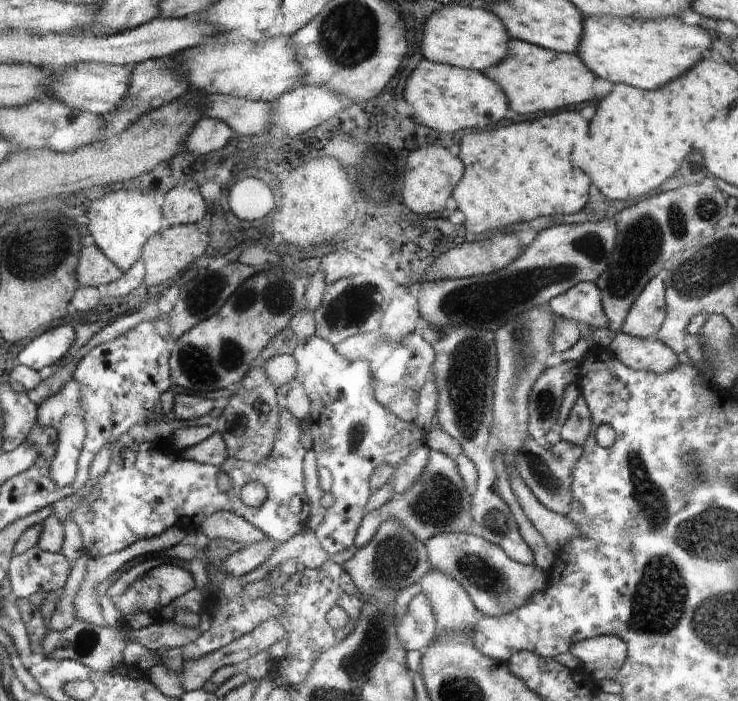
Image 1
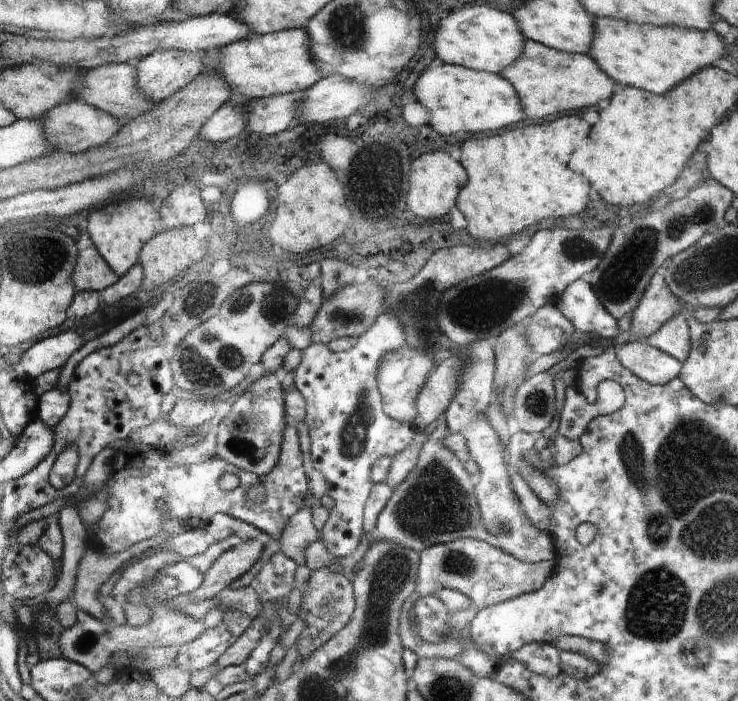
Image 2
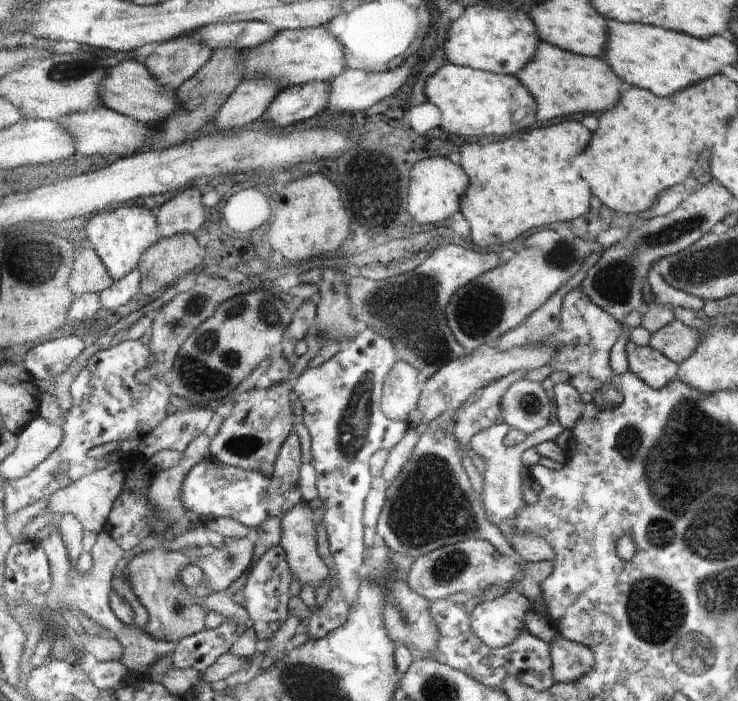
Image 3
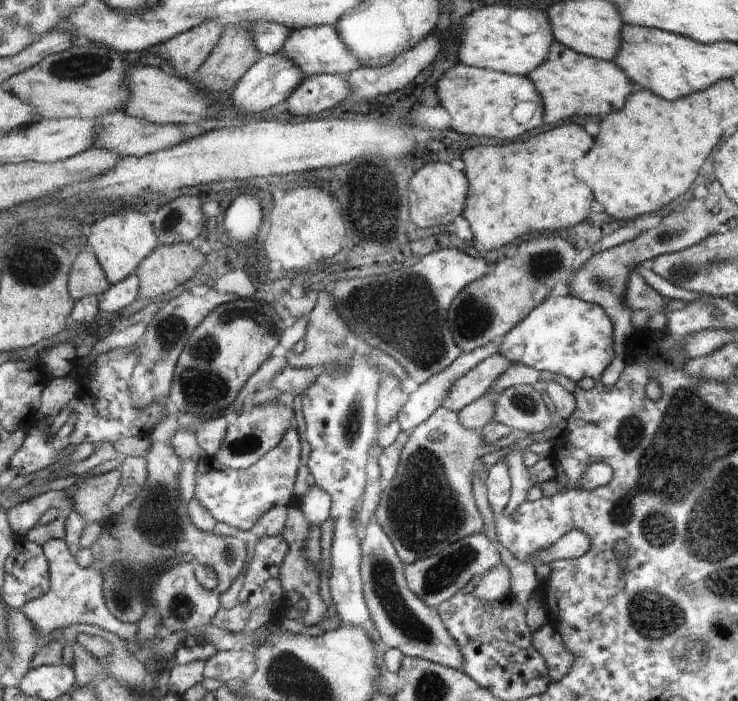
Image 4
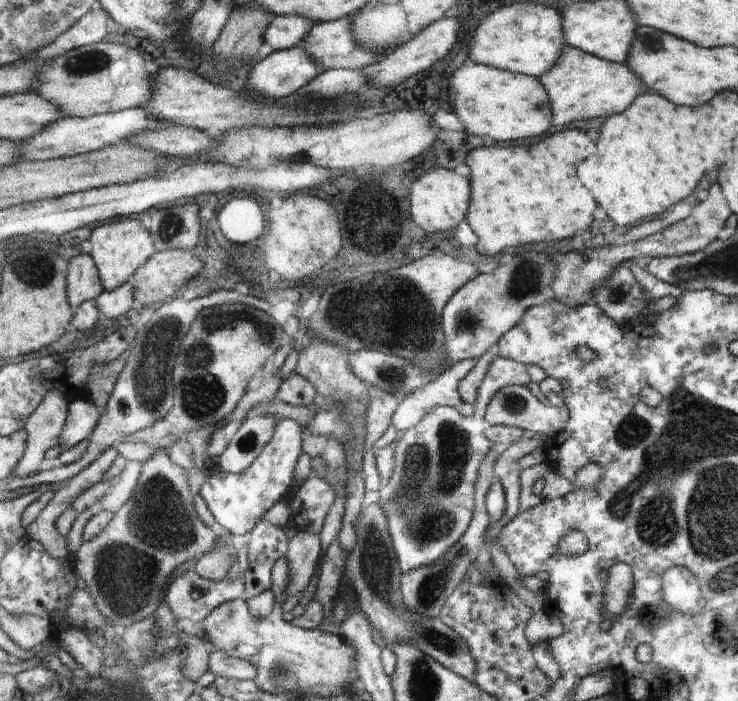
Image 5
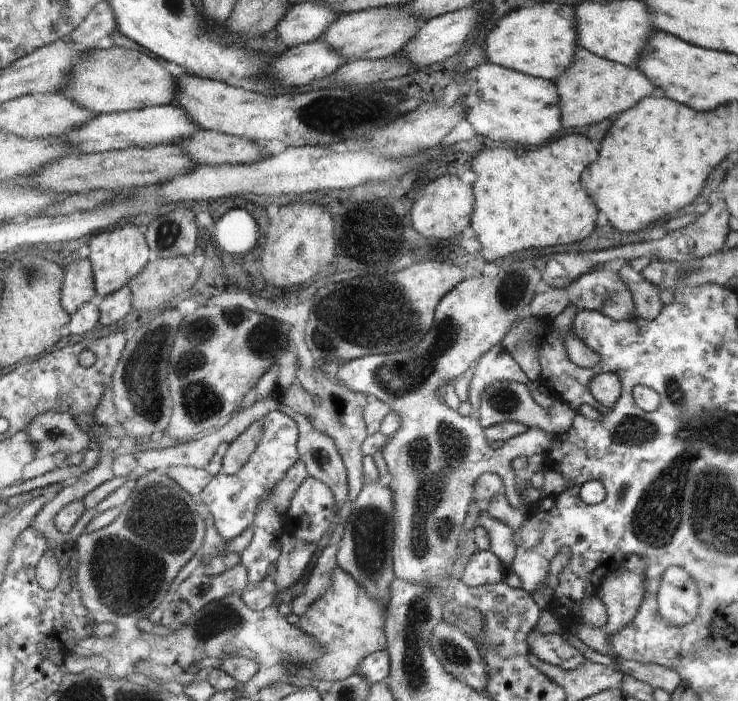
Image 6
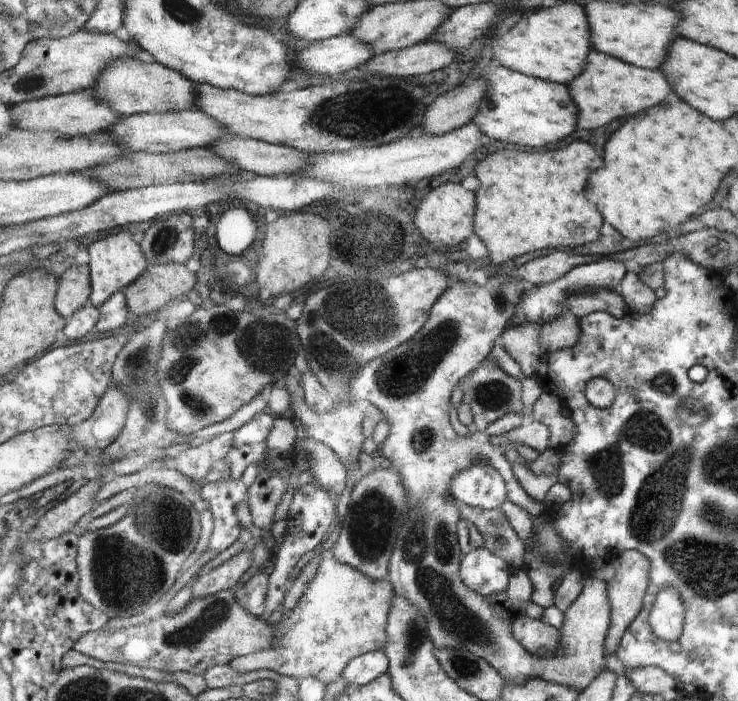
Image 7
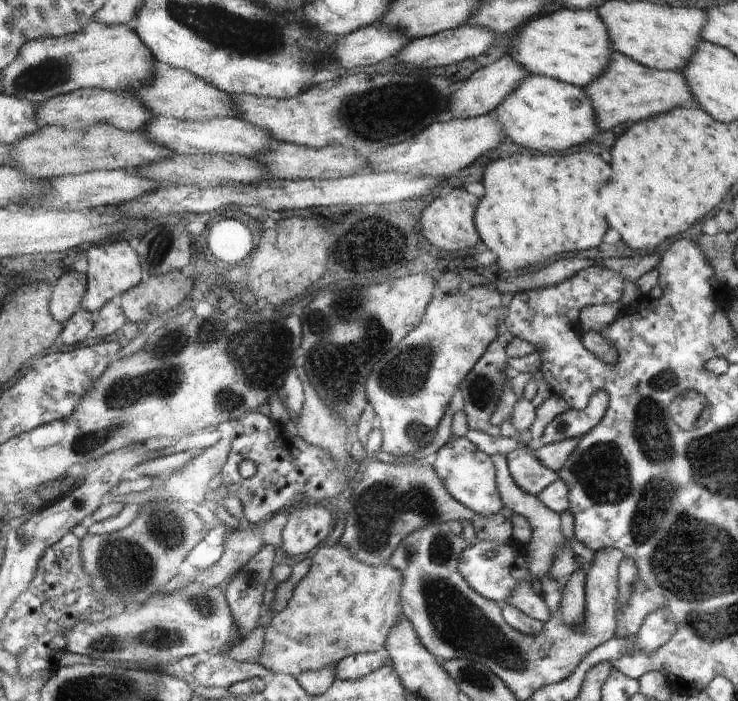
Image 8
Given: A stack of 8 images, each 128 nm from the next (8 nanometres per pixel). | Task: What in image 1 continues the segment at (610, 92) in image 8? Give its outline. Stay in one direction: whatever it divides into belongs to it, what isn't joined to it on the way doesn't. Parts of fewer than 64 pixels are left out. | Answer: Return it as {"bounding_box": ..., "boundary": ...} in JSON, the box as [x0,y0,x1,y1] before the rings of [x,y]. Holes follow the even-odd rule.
{"bounding_box":[484,39,596,116],"boundary":[[[511,39],[505,60],[490,66],[484,73],[502,87],[506,98],[509,98],[510,110],[518,116],[554,112],[596,100],[596,73],[576,53],[557,53],[522,39]]]}

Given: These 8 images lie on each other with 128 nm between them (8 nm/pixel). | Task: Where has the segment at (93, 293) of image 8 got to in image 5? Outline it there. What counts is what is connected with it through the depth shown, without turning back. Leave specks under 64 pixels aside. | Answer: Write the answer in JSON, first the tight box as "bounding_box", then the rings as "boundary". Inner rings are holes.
{"bounding_box":[89,217,156,291],"boundary":[[[128,217],[100,225],[92,230],[90,244],[92,250],[89,254],[97,264],[105,291],[114,290],[121,284],[131,281],[136,270],[156,251],[150,234],[140,226],[140,221],[130,220]]]}

